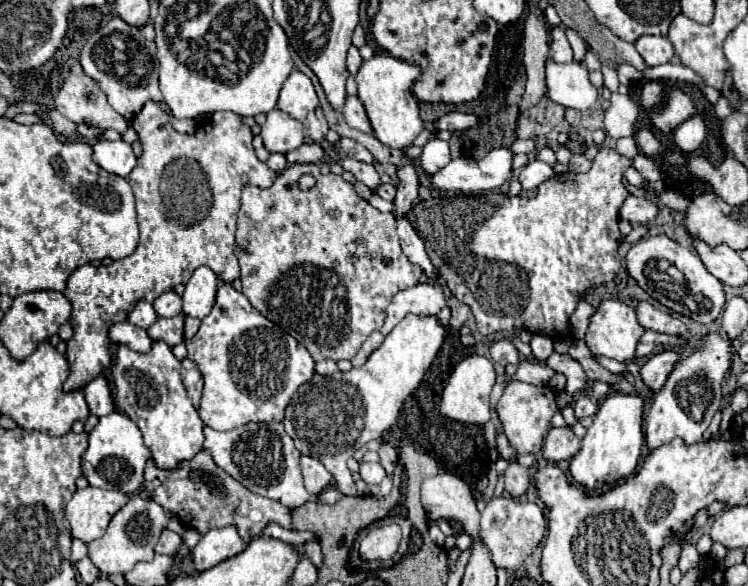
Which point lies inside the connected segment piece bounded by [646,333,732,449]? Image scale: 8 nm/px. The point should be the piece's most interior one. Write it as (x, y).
(684, 408)

